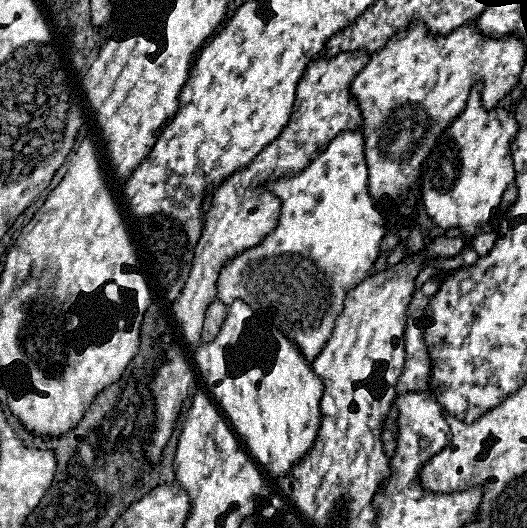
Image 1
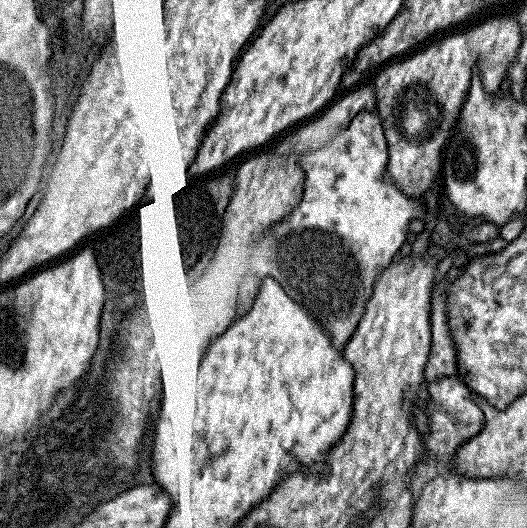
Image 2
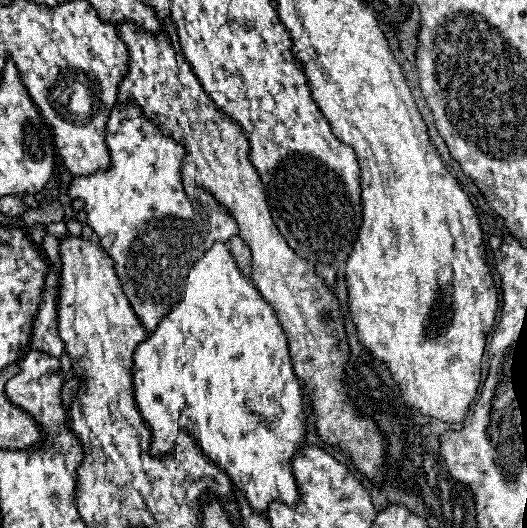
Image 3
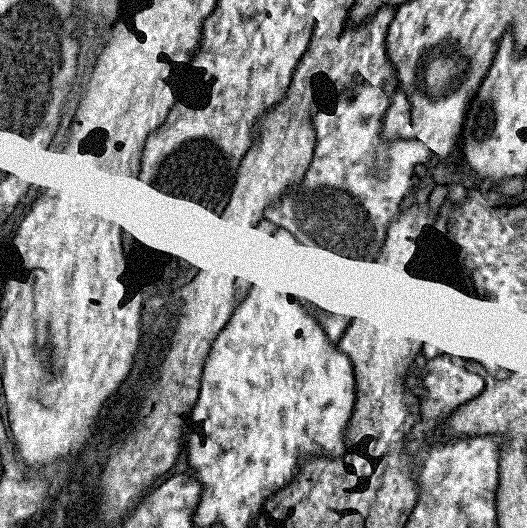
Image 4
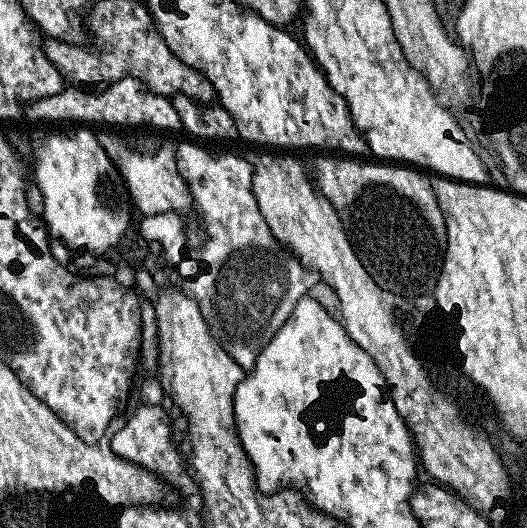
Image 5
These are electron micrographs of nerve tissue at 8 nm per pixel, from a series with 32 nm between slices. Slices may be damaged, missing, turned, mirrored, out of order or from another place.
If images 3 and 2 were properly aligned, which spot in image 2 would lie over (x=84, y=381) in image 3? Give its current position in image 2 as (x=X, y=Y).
(x=402, y=406)

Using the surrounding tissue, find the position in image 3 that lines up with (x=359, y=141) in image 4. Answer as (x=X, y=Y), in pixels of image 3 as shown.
(x=134, y=172)

